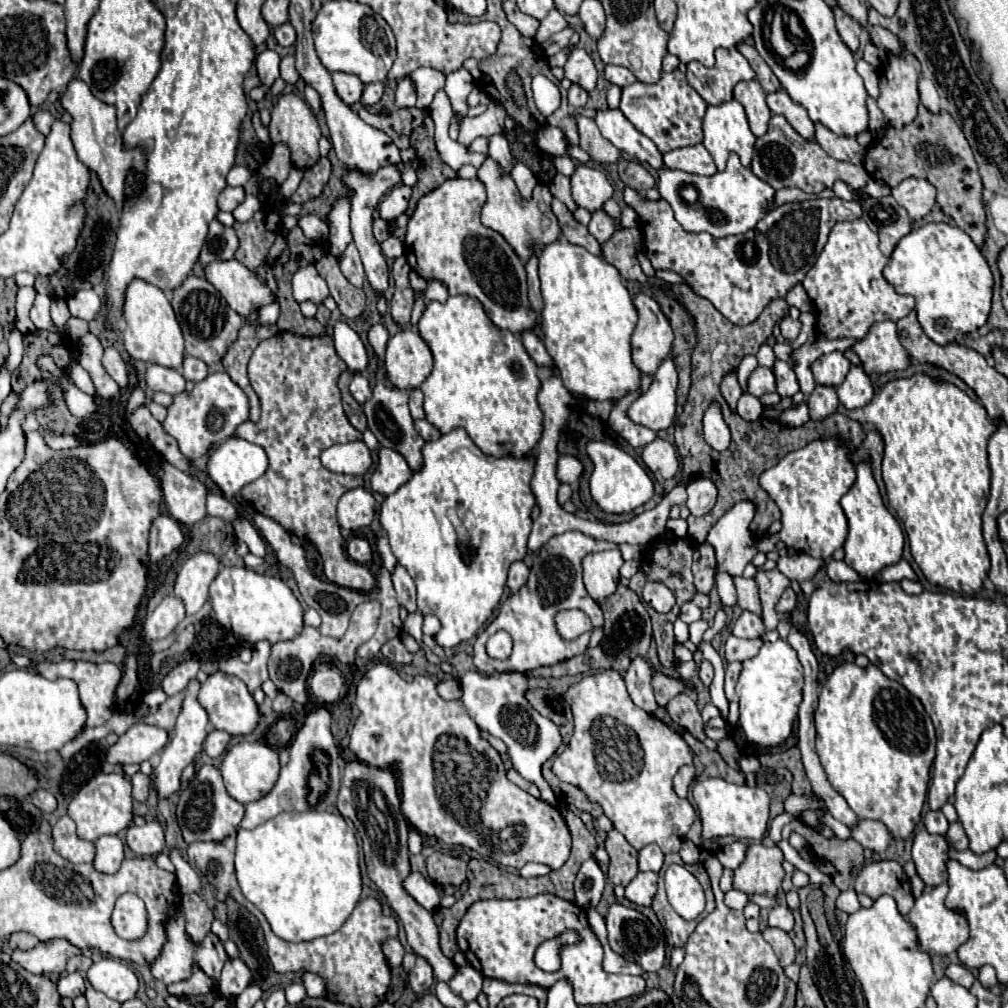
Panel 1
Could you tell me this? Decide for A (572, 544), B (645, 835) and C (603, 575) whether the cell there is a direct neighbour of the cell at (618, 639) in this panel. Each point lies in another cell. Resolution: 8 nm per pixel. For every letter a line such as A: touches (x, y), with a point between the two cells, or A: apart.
A: touches (602, 615)
B: touches (609, 668)
C: touches (610, 595)

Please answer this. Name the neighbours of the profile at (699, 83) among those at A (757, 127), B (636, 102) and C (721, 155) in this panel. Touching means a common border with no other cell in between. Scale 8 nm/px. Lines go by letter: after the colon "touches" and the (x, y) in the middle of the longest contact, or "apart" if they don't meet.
A: touches (737, 83)
B: touches (695, 90)
C: touches (720, 102)

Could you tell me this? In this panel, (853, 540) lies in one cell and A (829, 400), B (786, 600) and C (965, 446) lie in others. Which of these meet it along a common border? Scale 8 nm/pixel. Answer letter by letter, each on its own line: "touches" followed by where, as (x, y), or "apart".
A: apart
B: apart
C: touches (896, 517)

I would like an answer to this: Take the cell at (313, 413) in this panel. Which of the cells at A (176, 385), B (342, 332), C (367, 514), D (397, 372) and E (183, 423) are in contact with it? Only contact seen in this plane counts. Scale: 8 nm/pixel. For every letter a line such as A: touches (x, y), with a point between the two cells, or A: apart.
A: apart
B: touches (337, 352)
C: touches (337, 504)
D: apart
E: touches (237, 427)

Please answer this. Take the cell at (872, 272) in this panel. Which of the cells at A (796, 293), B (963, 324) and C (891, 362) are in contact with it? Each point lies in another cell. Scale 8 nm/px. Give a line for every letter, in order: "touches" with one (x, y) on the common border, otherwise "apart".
A: touches (807, 296)
B: touches (893, 285)
C: touches (876, 321)

